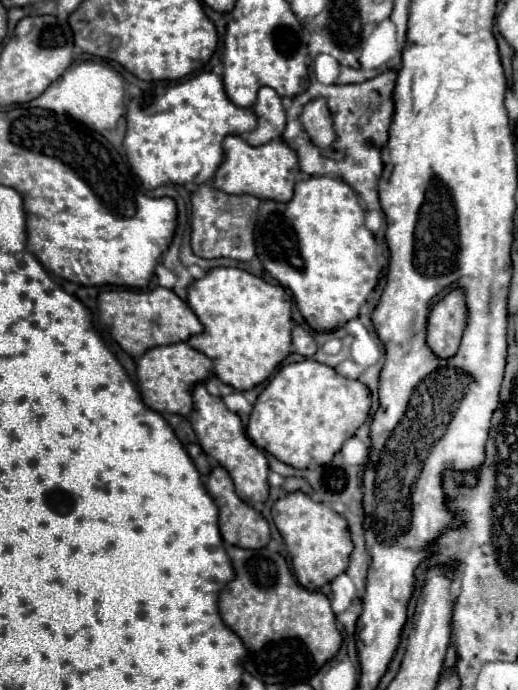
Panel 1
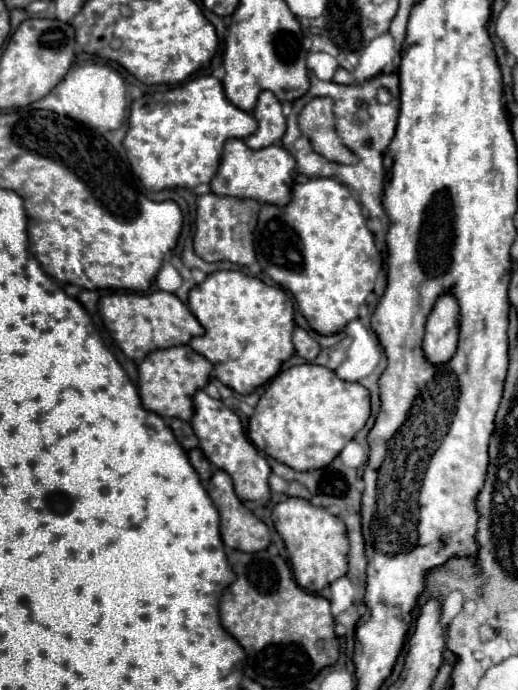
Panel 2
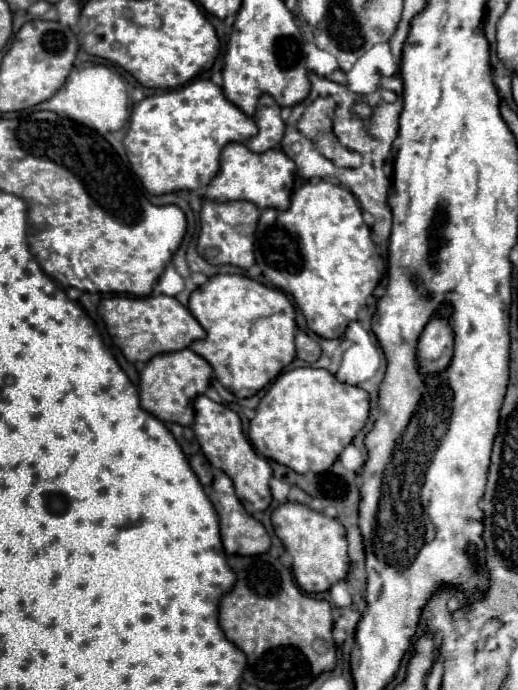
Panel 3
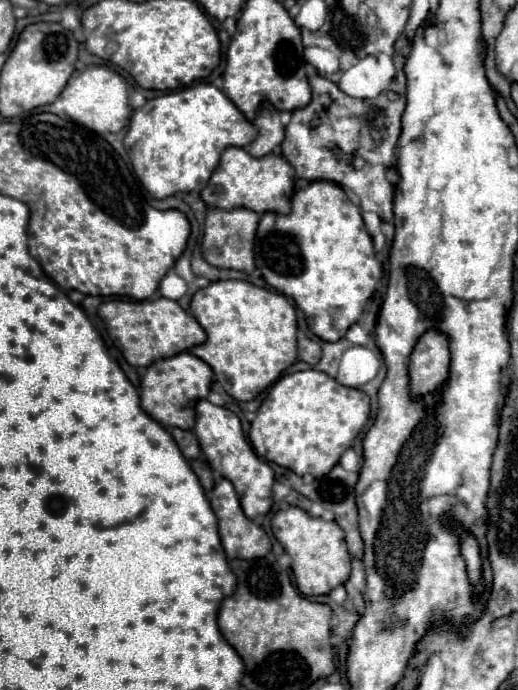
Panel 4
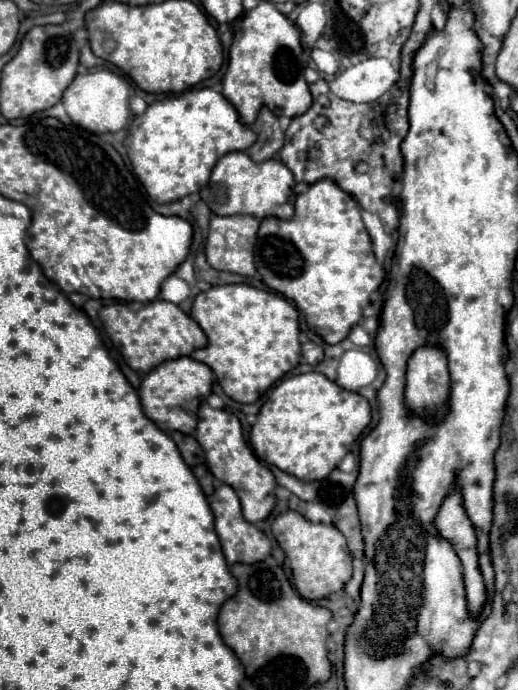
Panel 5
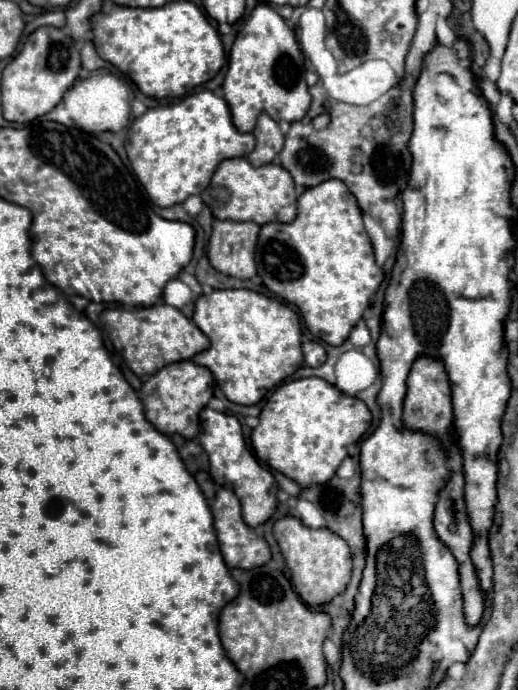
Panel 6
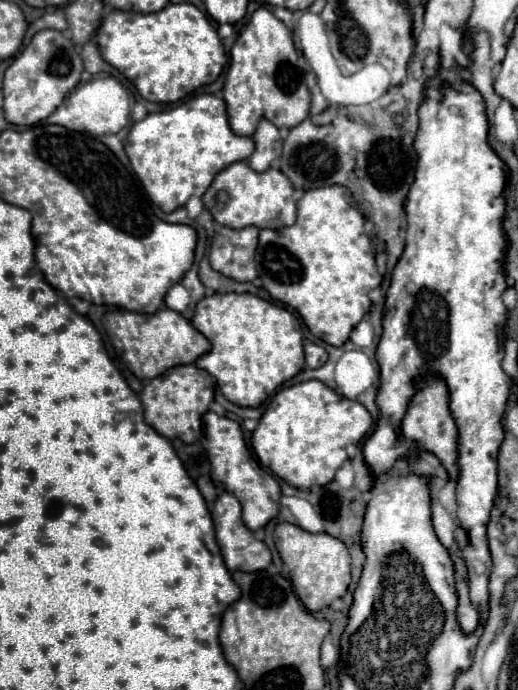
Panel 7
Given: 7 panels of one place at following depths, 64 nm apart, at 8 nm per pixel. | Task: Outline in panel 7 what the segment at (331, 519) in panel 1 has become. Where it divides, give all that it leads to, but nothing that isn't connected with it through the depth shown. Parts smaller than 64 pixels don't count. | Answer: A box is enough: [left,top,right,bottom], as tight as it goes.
[274,522,350,610]

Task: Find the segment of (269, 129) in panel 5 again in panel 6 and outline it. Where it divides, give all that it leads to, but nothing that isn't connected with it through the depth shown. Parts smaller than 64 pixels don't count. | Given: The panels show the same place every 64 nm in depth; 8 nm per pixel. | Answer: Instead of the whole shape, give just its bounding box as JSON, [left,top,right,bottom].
[248,112,284,166]

